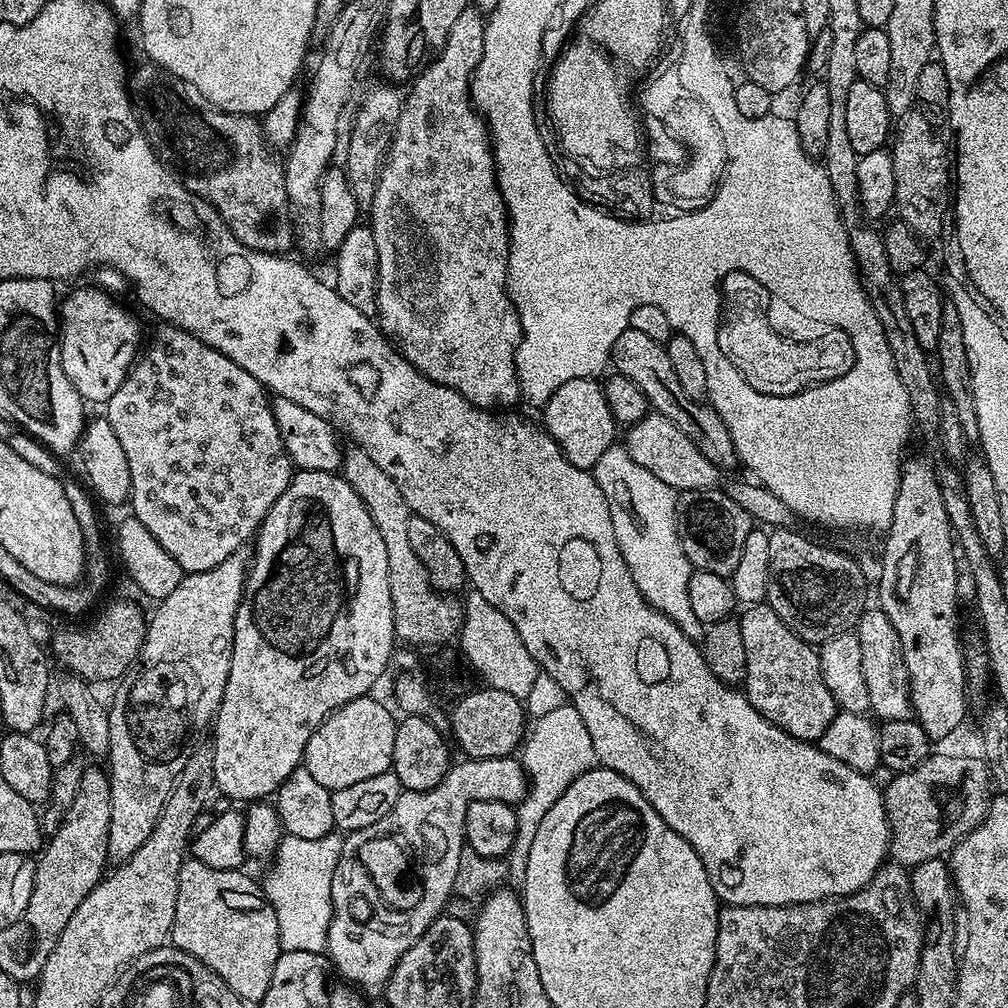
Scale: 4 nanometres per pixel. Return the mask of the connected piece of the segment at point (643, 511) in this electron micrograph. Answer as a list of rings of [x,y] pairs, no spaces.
[[[619,443],[610,445],[606,454],[602,454],[594,475],[602,494],[606,494],[614,522],[614,538],[638,590],[650,606],[666,614],[686,635],[699,637],[702,625],[690,606],[690,578],[694,569],[678,538],[676,489],[666,486],[662,478],[654,478],[646,466],[638,466],[638,462],[630,458],[628,449]]]

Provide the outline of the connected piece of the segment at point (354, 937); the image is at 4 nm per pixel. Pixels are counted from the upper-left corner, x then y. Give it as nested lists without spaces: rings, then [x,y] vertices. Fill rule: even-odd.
[[[332,920],[326,955],[347,983],[358,986],[361,993],[380,994],[402,954],[406,954],[418,938],[422,938],[420,928],[384,928],[384,932],[376,932],[376,928],[348,928],[348,924],[340,924],[340,920]]]

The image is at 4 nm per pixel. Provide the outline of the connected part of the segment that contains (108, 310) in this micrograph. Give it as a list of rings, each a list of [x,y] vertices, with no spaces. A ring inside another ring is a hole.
[[[99,287],[76,288],[58,304],[60,361],[66,378],[86,402],[103,405],[132,371],[140,348],[140,324]]]

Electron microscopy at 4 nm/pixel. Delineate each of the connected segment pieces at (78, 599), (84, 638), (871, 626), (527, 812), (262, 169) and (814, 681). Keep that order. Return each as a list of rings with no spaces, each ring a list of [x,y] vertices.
[[[70,478],[64,480],[66,499],[70,501],[70,506],[74,506],[74,518],[78,518],[78,526],[82,530],[84,539],[84,551],[86,553],[86,563],[84,566],[84,576],[90,583],[85,588],[81,586],[69,586],[67,584],[51,584],[42,582],[42,578],[36,578],[26,570],[26,566],[13,563],[12,572],[4,576],[4,580],[20,596],[25,596],[32,604],[37,604],[40,608],[49,608],[52,612],[83,612],[89,611],[89,600],[98,598],[98,590],[108,580],[108,552],[104,549],[104,540],[100,537],[100,520],[96,517],[96,508],[92,505],[93,497],[84,493],[84,488],[76,480]]]
[[[116,600],[108,605],[86,628],[64,630],[53,636],[49,646],[56,657],[73,674],[98,684],[104,680],[123,679],[135,664],[147,636],[147,615],[130,600]]]
[[[878,606],[865,607],[854,629],[858,646],[862,646],[862,675],[870,697],[870,712],[877,721],[911,720],[912,695],[908,685],[906,662],[900,653],[900,635],[894,630],[894,622]]]
[[[565,704],[550,711],[549,714],[537,717],[533,724],[520,750],[520,761],[529,779],[529,788],[527,794],[515,807],[515,838],[506,857],[508,866],[506,884],[515,892],[523,891],[526,884],[530,849],[534,846],[538,826],[542,826],[547,811],[562,798],[562,794],[569,789],[571,782],[594,768],[598,762],[594,754],[594,742],[591,741],[585,720],[571,704]]]
[[[144,62],[141,68],[131,69],[130,92],[134,97],[134,107],[146,138],[160,153],[160,159],[171,165],[181,177],[186,178],[188,189],[195,196],[202,197],[216,207],[220,217],[227,222],[228,228],[243,244],[248,248],[273,254],[287,253],[287,248],[293,247],[294,237],[289,225],[276,224],[275,220],[275,216],[288,207],[284,166],[279,159],[275,160],[271,156],[273,153],[264,138],[264,129],[257,117],[234,114],[214,106],[202,94],[198,94],[198,90],[194,90],[190,82],[182,82],[182,78],[151,62]]]
[[[767,602],[745,607],[738,619],[746,641],[746,678],[742,688],[750,706],[774,726],[799,740],[819,741],[838,711],[826,682],[822,682],[820,653],[807,644]]]

